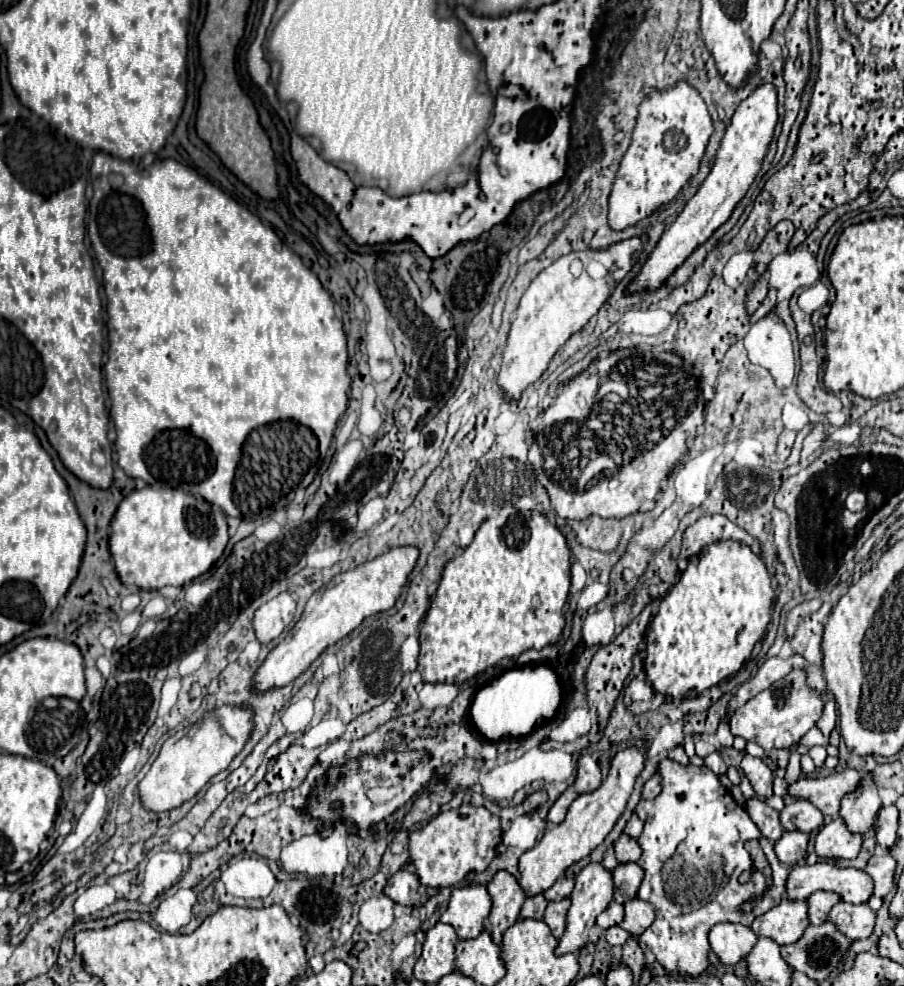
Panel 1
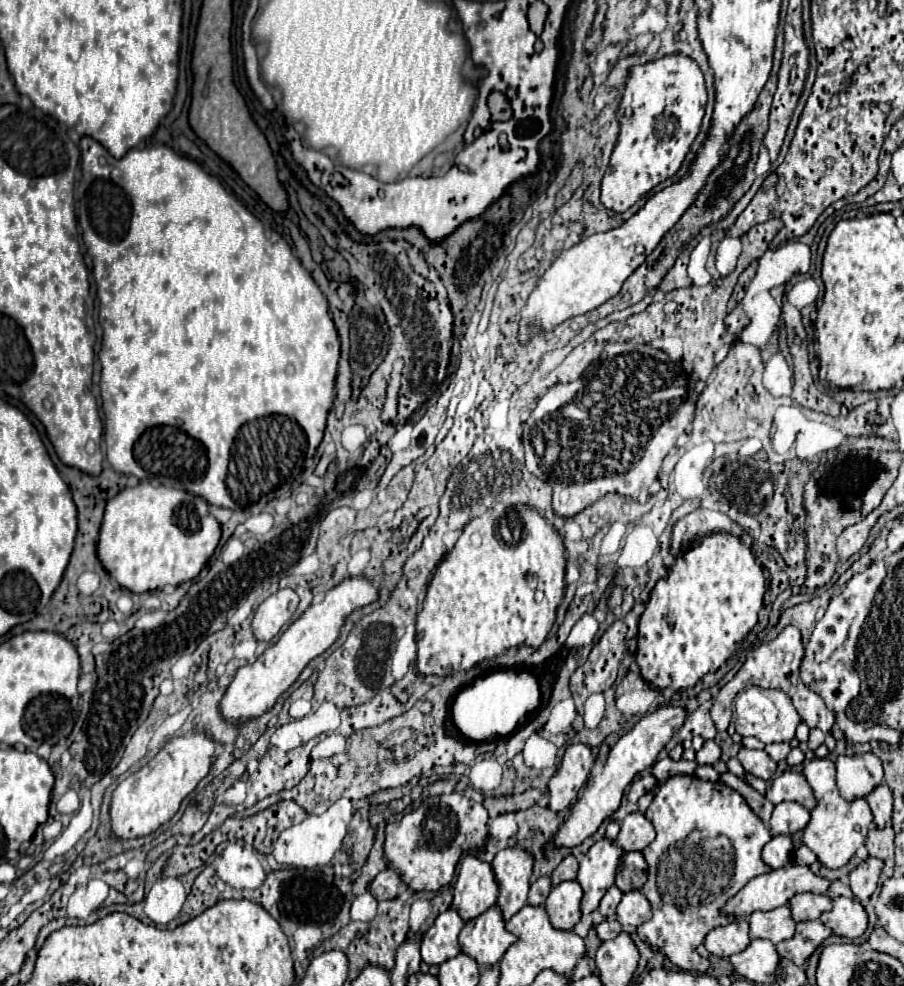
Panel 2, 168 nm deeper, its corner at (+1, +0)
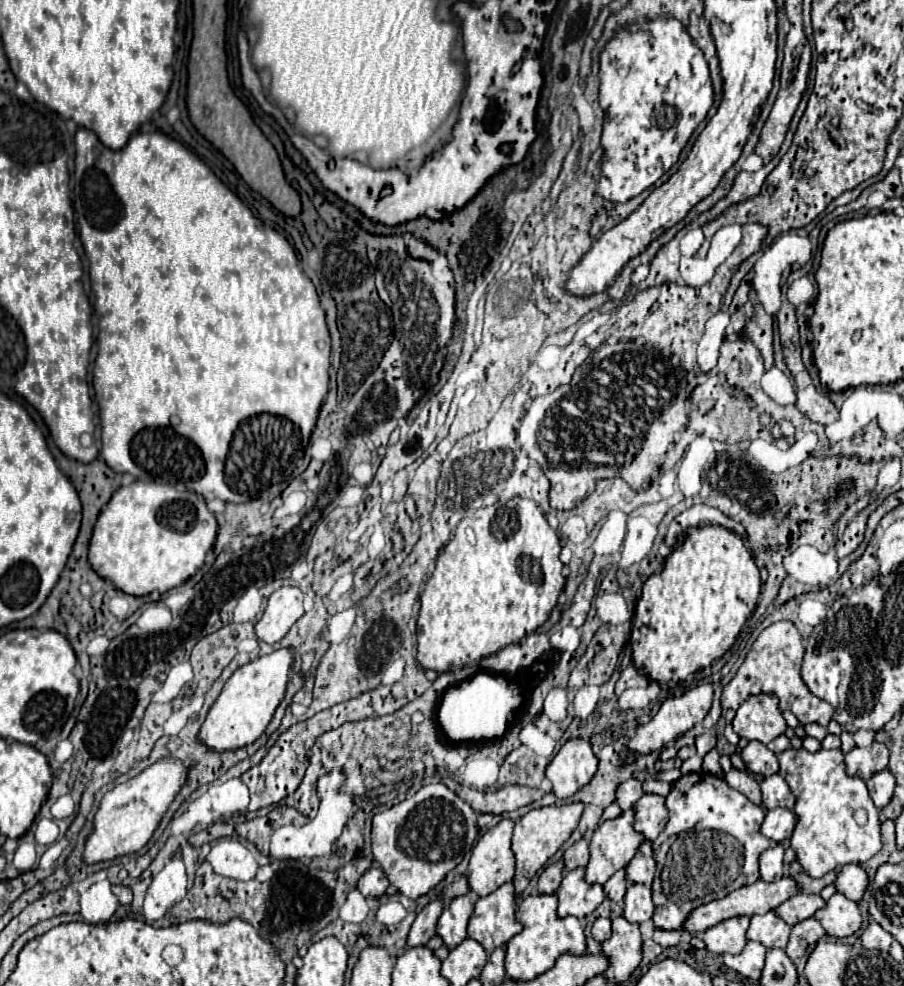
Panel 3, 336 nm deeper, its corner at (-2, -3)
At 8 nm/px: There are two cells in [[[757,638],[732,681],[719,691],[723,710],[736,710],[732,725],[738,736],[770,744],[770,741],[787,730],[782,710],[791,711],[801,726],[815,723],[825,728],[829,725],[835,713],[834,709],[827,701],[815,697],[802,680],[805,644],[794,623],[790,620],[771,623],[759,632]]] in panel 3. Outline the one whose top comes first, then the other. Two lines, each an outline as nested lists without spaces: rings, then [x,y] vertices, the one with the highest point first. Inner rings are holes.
[[[779,620],[759,632],[758,639],[752,643],[744,663],[737,670],[732,681],[720,690],[721,706],[724,711],[738,710],[741,702],[755,694],[769,694],[779,700],[781,710],[791,711],[801,726],[815,723],[826,727],[833,718],[834,709],[827,701],[815,697],[802,680],[801,667],[805,654],[805,644],[798,628],[790,620]]]
[[[755,694],[741,702],[732,725],[738,736],[763,744],[770,744],[787,730],[779,700],[769,694]]]

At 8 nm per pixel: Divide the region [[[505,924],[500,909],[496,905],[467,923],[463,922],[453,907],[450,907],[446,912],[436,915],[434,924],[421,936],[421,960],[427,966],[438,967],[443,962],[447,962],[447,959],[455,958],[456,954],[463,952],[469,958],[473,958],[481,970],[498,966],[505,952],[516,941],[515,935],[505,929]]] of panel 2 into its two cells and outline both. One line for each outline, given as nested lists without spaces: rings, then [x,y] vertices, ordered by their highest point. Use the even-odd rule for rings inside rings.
[[[493,905],[479,917],[465,923],[458,936],[461,952],[473,958],[481,970],[498,966],[516,937],[507,932],[499,907]]]
[[[453,907],[436,915],[434,924],[421,936],[420,955],[425,965],[438,967],[461,952],[458,936],[465,923]]]

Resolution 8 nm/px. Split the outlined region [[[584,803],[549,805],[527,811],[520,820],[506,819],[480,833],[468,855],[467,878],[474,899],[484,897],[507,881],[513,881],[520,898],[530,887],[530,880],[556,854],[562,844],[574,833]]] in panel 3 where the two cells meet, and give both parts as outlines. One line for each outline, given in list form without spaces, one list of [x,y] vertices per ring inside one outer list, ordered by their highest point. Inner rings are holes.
[[[573,802],[565,805],[549,805],[527,811],[514,826],[511,848],[516,859],[516,871],[513,877],[516,895],[520,898],[530,887],[530,880],[543,868],[550,858],[556,854],[562,844],[574,833],[582,812],[584,803]]]
[[[503,818],[494,827],[482,831],[477,838],[477,842],[468,855],[469,861],[466,873],[471,895],[474,896],[474,899],[493,893],[503,883],[513,881],[516,859],[511,848],[511,839],[516,822],[517,820]]]

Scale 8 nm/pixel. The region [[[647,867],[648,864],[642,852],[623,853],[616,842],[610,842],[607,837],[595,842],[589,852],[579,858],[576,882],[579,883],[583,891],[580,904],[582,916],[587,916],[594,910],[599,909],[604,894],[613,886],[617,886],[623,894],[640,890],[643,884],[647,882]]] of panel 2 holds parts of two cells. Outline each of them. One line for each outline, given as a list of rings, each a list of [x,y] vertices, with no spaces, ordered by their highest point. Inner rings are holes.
[[[603,837],[579,858],[576,882],[583,891],[580,904],[582,916],[599,909],[604,894],[614,886],[622,854],[623,850],[616,842],[610,842],[610,839]]]
[[[627,852],[622,854],[619,867],[615,875],[614,886],[623,894],[633,890],[640,890],[647,882],[648,864],[642,852]]]

